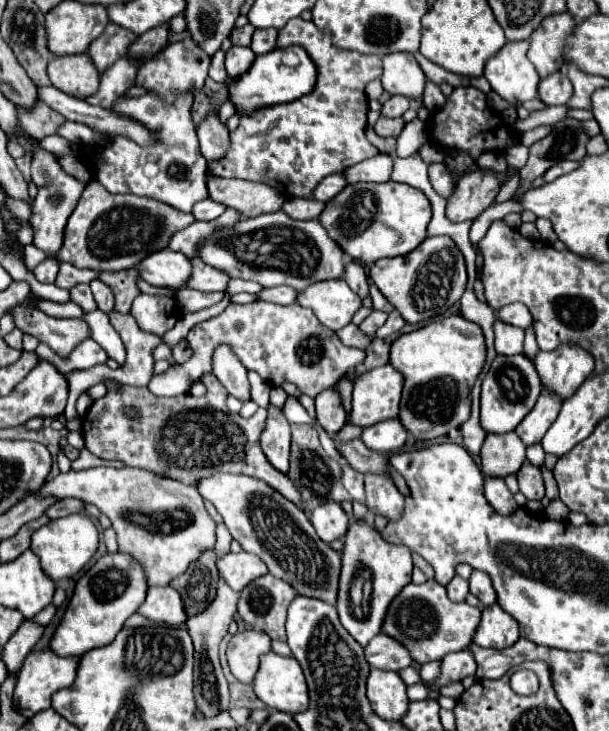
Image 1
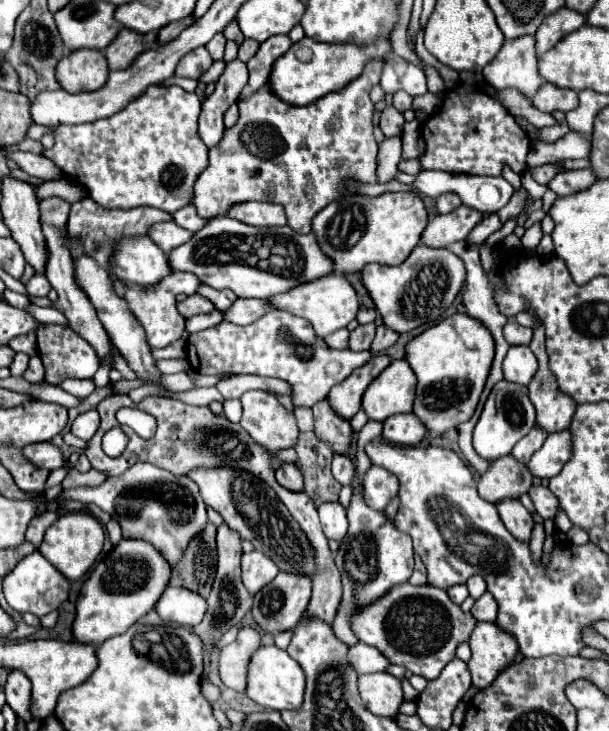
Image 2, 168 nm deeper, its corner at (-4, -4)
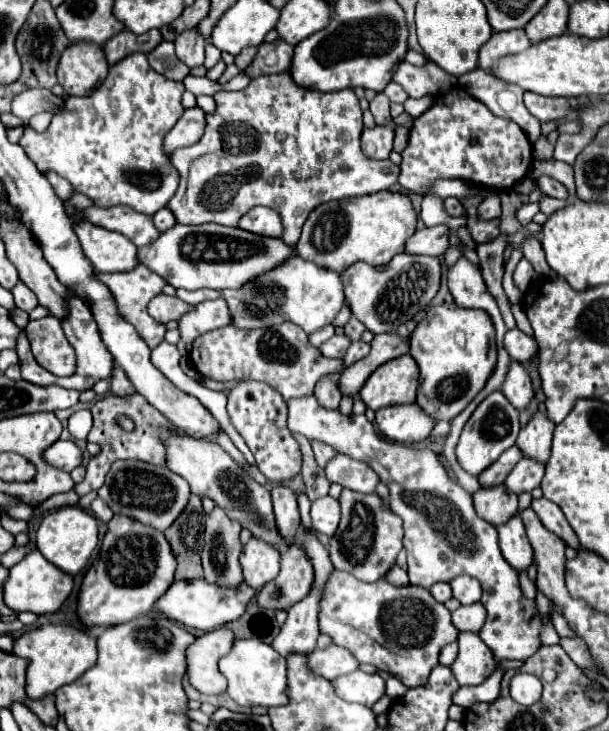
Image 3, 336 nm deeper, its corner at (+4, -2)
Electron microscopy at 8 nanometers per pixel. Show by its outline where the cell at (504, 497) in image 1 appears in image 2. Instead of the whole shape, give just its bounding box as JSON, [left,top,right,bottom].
[498,500,534,542]

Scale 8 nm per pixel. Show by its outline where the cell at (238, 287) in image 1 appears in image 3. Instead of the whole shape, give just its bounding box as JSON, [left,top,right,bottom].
[176,290,220,304]

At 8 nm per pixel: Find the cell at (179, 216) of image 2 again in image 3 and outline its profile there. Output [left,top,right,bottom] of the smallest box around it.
[154,208,176,232]

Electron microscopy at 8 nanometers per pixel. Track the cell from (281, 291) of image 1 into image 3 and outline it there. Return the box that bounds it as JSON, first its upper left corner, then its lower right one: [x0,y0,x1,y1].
[178,298,232,356]

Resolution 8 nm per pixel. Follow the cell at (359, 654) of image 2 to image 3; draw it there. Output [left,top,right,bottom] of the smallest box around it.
[308,644,360,680]

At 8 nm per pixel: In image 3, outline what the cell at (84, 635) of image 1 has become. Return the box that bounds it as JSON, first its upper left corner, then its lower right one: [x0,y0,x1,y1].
[78,516,176,628]

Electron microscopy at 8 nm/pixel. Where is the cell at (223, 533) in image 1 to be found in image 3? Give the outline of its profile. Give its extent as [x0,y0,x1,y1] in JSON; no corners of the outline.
[202,508,242,588]

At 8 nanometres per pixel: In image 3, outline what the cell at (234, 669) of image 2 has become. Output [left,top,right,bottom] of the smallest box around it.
[188,626,234,694]

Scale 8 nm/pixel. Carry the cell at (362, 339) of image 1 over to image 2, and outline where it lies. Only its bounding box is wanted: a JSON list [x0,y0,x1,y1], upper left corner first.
[324,328,348,350]

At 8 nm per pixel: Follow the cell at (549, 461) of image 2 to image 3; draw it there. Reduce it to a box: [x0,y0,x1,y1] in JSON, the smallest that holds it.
[504,458,546,494]

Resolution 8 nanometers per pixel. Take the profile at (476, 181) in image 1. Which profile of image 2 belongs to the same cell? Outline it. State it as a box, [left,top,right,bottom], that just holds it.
[420,206,482,248]

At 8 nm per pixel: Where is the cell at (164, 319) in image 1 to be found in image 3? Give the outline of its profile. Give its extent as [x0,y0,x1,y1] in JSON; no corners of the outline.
[98,266,168,348]

